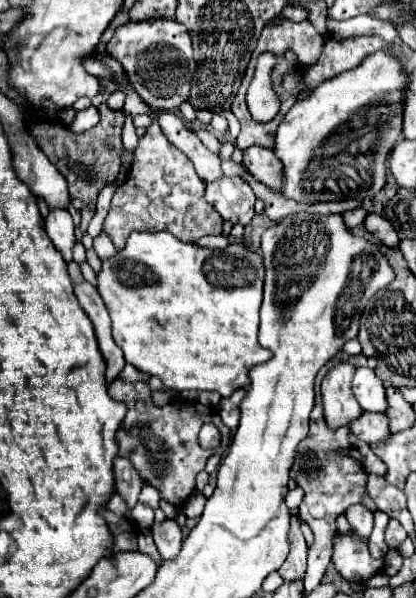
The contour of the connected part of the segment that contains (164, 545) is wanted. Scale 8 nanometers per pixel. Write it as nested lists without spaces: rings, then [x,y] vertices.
[[[166,519],[160,525],[154,523],[152,535],[154,535],[154,543],[158,547],[158,553],[162,555],[164,561],[170,561],[170,559],[174,559],[180,553],[182,531],[180,531],[178,523],[174,523],[172,519]]]

